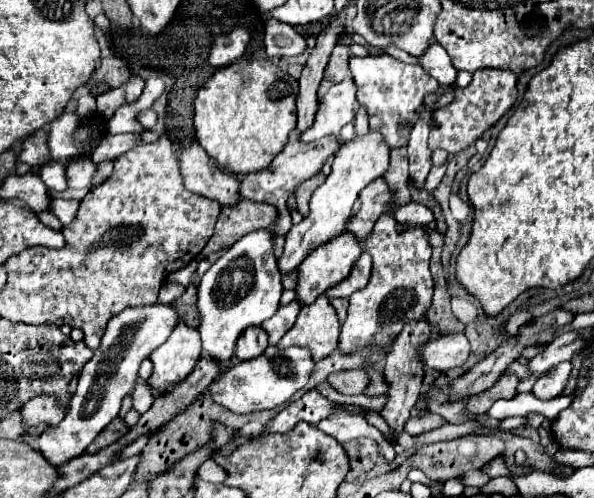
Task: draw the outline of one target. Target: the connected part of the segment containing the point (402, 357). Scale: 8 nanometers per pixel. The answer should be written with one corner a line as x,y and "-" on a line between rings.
423,316
423,318
419,318
419,320
409,320
405,326
403,326
403,330
401,330
401,334
395,338
395,344
391,346
391,352
387,354
387,362
385,362
385,378
389,378
389,402
387,402
387,406
383,408
383,412
381,412
381,416
385,418
385,422
393,428
393,430
397,430
397,432
401,432
403,430
403,424
407,422
407,418
411,416
411,408
415,406
415,402
417,402
417,398
419,398
419,392
421,392
421,382
423,382
423,364
417,360
417,354
419,354
419,350
421,350
421,346
429,340
429,338
433,338
433,334
435,334
435,328
427,322
427,318

